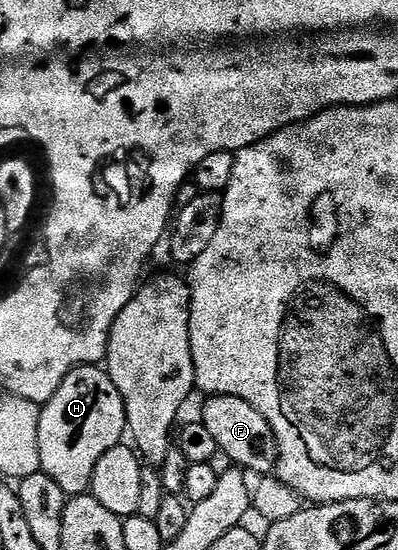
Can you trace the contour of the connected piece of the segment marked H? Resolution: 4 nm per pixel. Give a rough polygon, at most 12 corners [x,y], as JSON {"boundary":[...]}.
{"boundary":[[80,364],[39,410],[41,470],[68,498],[124,439],[109,374]]}

